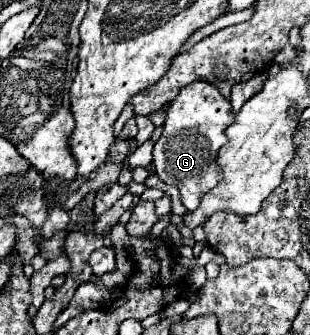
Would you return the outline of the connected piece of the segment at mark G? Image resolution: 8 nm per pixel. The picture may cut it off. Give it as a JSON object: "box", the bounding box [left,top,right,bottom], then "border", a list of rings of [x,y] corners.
{"box":[153,82,233,210],"border":[[[209,82],[187,84],[181,88],[167,110],[163,134],[153,148],[153,164],[157,168],[157,176],[165,184],[179,188],[181,202],[187,210],[197,210],[201,196],[205,196],[205,192],[213,190],[213,186],[221,182],[217,154],[227,140],[225,128],[229,128],[229,124],[233,124],[231,104]]]}

